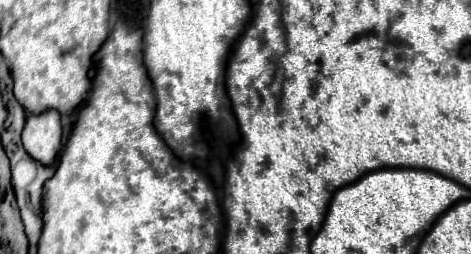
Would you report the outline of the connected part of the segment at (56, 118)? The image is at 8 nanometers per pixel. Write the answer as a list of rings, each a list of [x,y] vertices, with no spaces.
[[[52,109],[40,115],[30,115],[22,133],[22,143],[32,159],[50,167],[62,147],[60,113]]]

